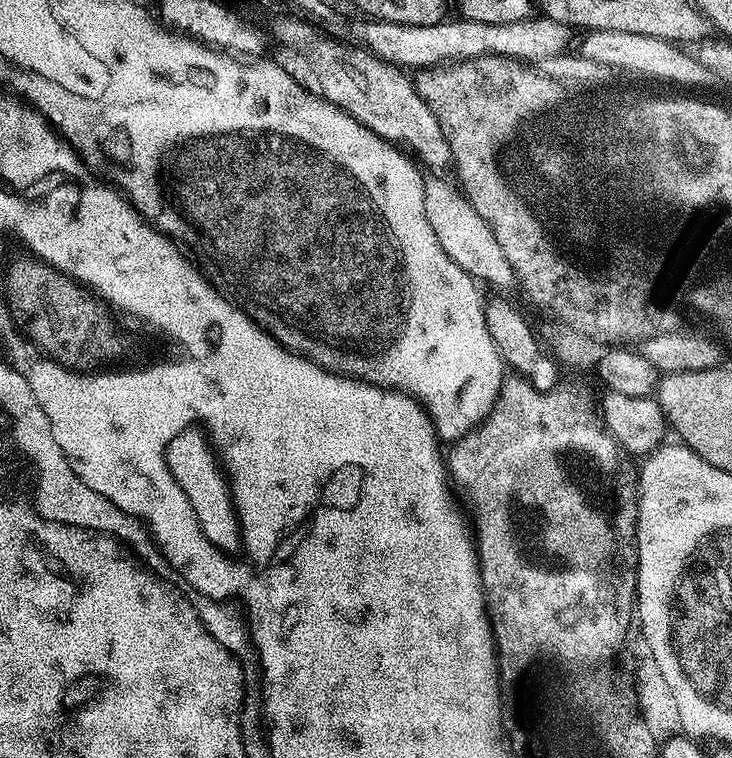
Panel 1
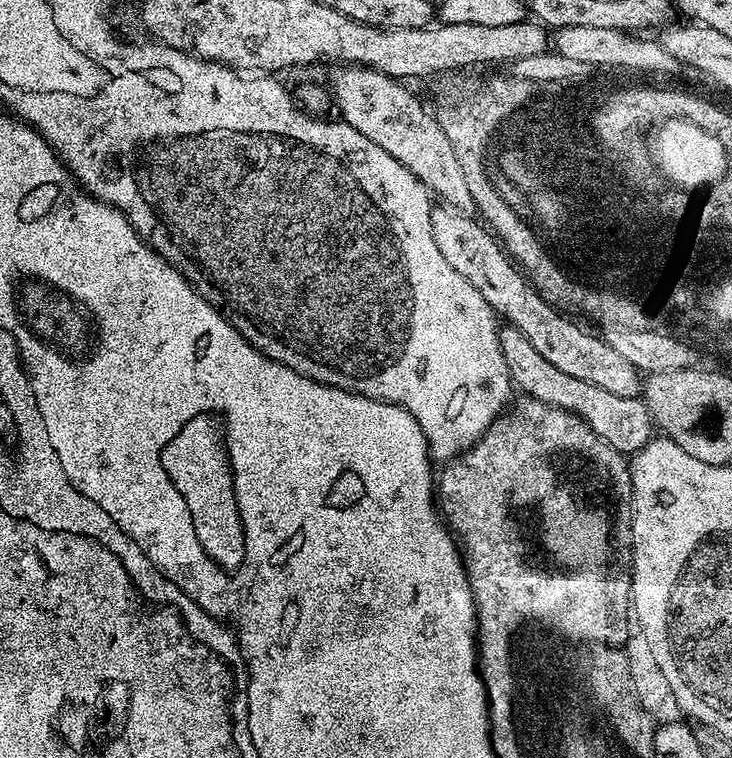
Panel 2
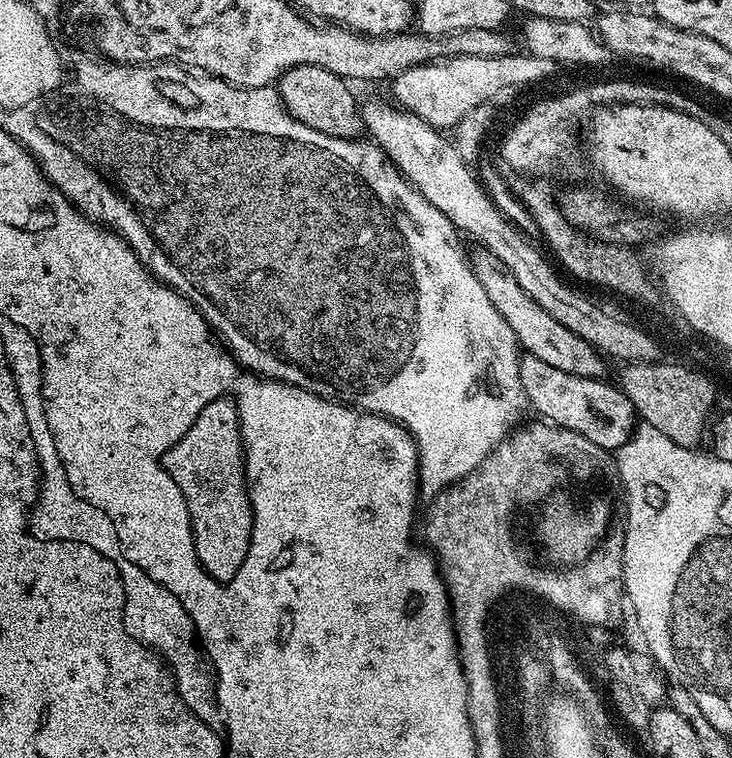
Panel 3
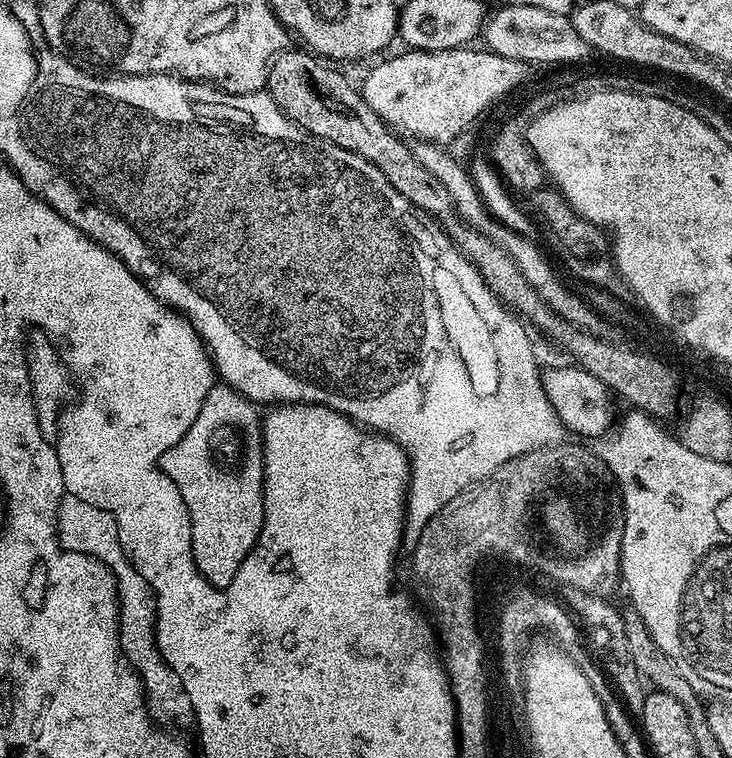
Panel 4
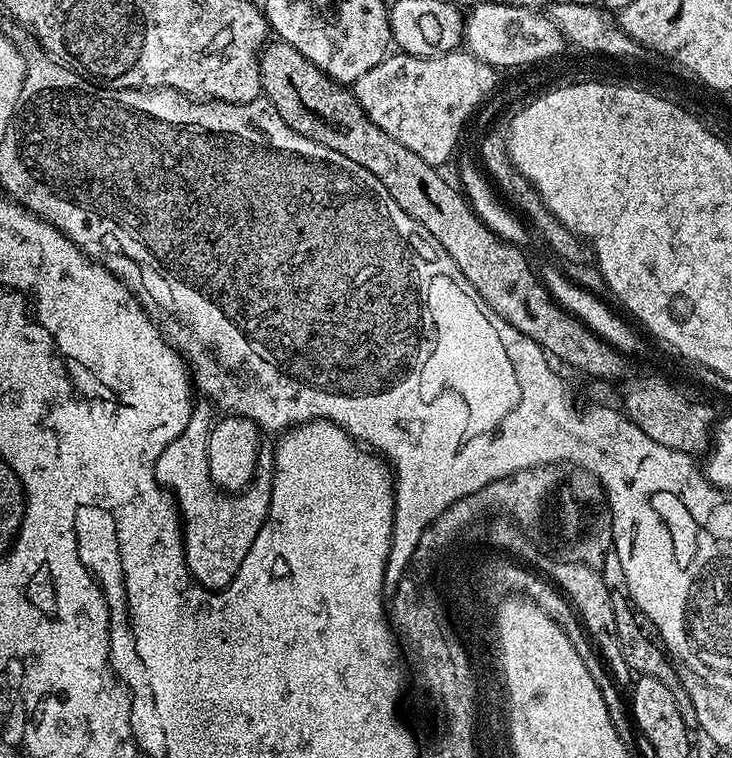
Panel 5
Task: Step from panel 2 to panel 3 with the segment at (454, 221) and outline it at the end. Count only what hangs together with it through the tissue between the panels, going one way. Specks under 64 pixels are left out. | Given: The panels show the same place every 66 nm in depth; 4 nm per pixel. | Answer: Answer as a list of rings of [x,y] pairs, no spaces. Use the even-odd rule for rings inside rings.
[[[477,247],[477,252],[470,256],[470,267],[475,277],[482,283],[486,296],[493,303],[494,308],[502,314],[507,325],[514,330],[517,343],[521,349],[531,356],[539,358],[550,366],[557,367],[568,374],[578,377],[601,379],[606,373],[605,359],[600,352],[586,340],[578,337],[574,332],[556,322],[542,306],[538,306],[516,282],[502,262],[484,247]]]

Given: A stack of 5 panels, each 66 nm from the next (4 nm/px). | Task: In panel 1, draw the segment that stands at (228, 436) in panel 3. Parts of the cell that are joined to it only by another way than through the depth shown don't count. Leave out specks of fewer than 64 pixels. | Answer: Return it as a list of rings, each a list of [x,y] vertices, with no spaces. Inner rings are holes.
[[[191,428],[176,435],[168,443],[164,460],[167,462],[171,476],[178,482],[182,492],[186,494],[188,505],[194,510],[195,517],[198,518],[203,536],[220,551],[232,554],[241,545],[239,521],[236,518],[235,507],[225,479],[211,454],[203,433],[198,431],[200,430]]]

